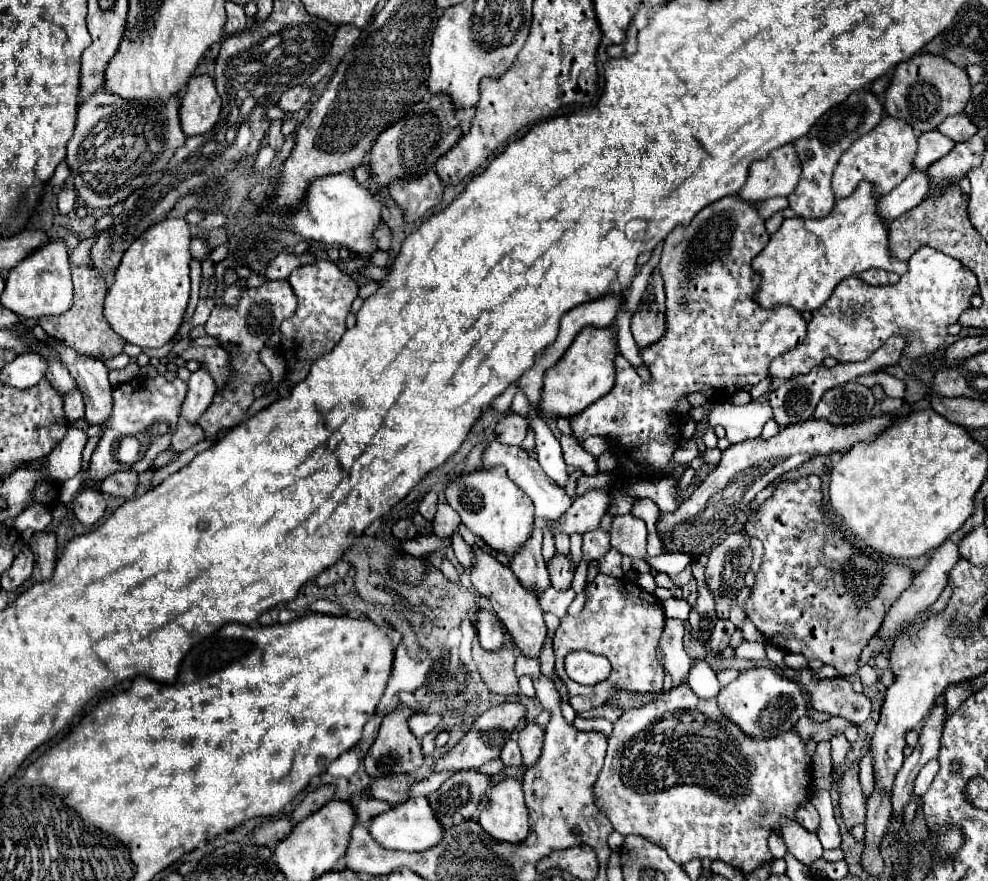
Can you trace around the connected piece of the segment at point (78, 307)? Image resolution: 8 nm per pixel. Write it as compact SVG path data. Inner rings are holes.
M90 265L72 267L72 281L74 281L74 305L72 305L72 309L64 315L40 317L38 319L40 327L47 335L66 343L76 353L100 355L102 359L110 359L110 357L122 353L122 347L126 341L122 337L118 337L118 333L114 333L114 329L110 329L106 319L102 317L102 301L106 295L106 283L104 283L100 271L90 267Z

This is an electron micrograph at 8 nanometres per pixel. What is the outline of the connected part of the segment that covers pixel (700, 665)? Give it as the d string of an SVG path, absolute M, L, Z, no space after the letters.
M700 659L692 665L690 669L690 677L688 677L688 683L692 687L692 691L702 697L702 699L712 699L718 695L720 691L720 683L716 679L716 673L710 669L710 665Z

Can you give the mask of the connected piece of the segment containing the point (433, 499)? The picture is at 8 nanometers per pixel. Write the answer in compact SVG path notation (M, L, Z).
M430 491L420 501L418 512L428 521L432 521L435 517L438 504L438 495Z

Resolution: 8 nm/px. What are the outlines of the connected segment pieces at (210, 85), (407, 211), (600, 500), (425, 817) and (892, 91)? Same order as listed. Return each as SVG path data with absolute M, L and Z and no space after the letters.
M208 75L190 79L190 85L180 101L182 131L188 137L202 135L214 127L220 115L220 97L214 81Z
M430 171L426 177L418 177L414 181L396 181L390 185L390 197L404 211L404 221L418 221L428 209L442 201L444 185L440 177Z
M592 489L580 497L574 497L574 505L564 513L560 521L560 531L568 537L574 533L588 533L600 525L600 519L608 507L608 491Z
M418 797L418 799L412 799L412 801L402 803L398 807L392 807L388 813L382 813L382 815L374 817L370 833L386 849L418 853L418 851L426 851L426 849L438 845L438 841L442 841L446 829L440 825L434 809L428 803L428 799Z
M916 55L896 67L890 87L884 93L884 109L890 117L904 119L916 135L936 129L948 115L962 113L970 99L970 81L962 67L938 55Z

